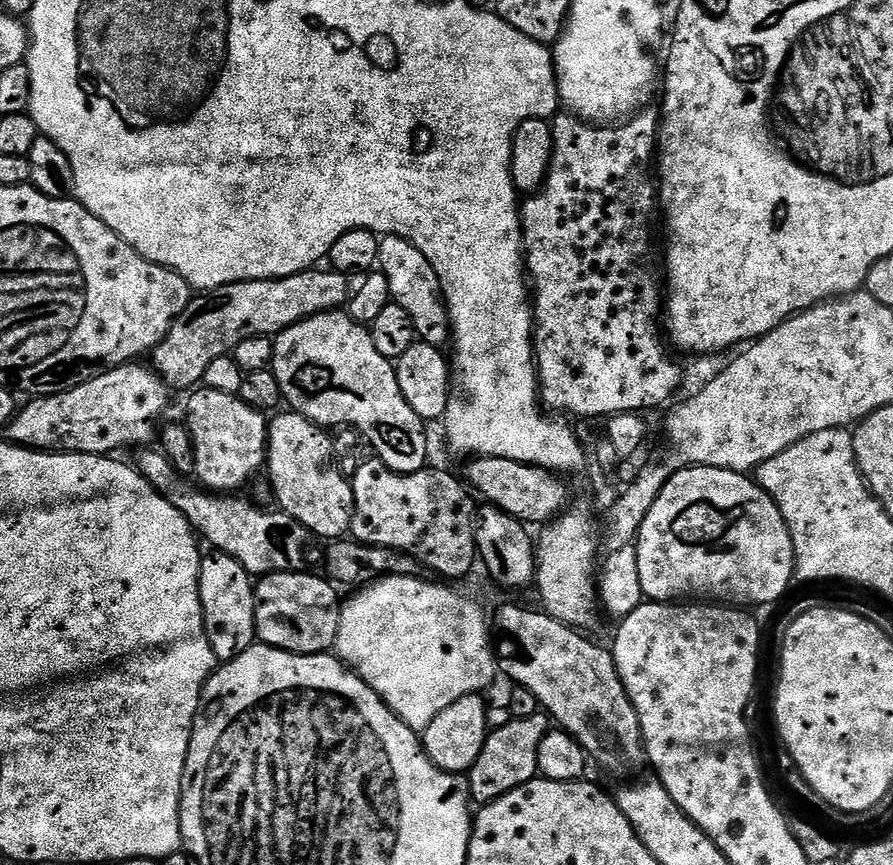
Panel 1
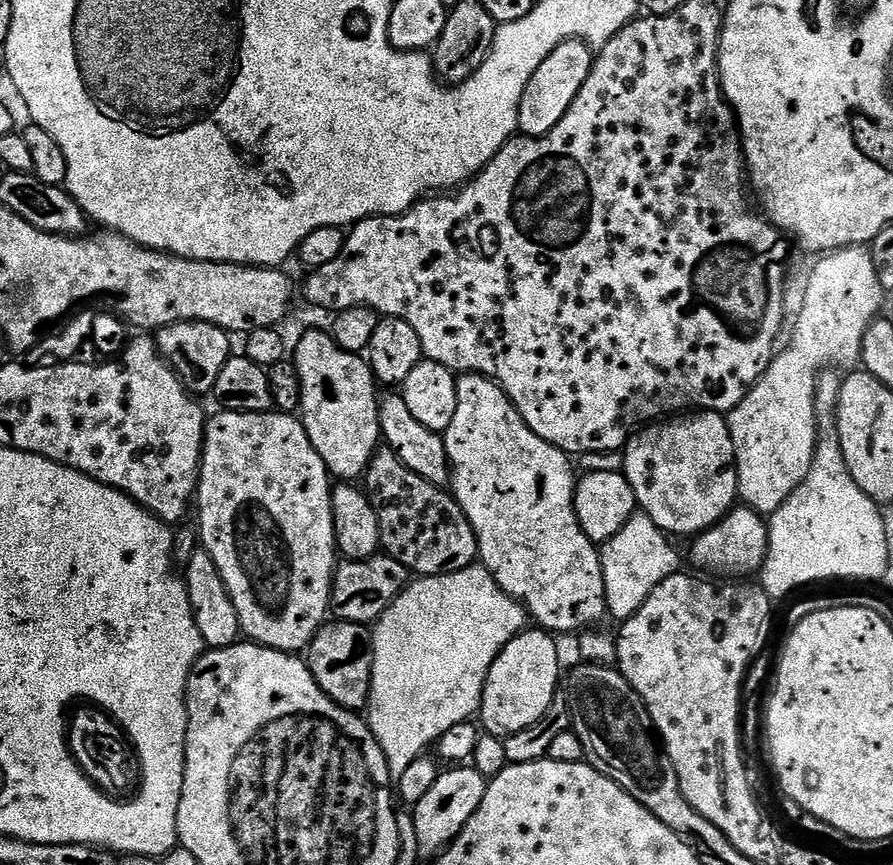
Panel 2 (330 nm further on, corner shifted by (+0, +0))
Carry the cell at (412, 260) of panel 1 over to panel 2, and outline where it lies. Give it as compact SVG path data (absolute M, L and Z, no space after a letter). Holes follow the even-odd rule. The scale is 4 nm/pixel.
M465 372L457 375L456 393L458 394L458 406L454 410L454 419L442 435L450 465L450 492L460 503L460 508L466 514L466 518L474 530L479 563L487 568L489 574L496 579L498 586L507 596L513 596L524 605L527 615L531 619L533 616L537 620L533 621L541 629L553 634L561 634L560 632L574 632L576 634L588 627L598 625L596 623L600 619L609 615L606 590L603 586L601 549L582 530L582 526L576 517L576 482L578 476L576 472L575 474L572 473L572 466L574 470L573 461L568 453L558 450L550 442L538 438L538 434L534 434L534 430L530 430L530 426L526 426L522 414L518 414L518 410L512 405L512 399L504 393L504 389L488 376L482 376L479 372Z

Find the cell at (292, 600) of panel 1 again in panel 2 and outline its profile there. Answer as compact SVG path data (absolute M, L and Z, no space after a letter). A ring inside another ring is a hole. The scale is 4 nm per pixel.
M338 619L326 622L316 631L316 637L308 643L306 663L318 686L334 703L349 710L367 709L368 695L372 689L372 633L365 625Z

